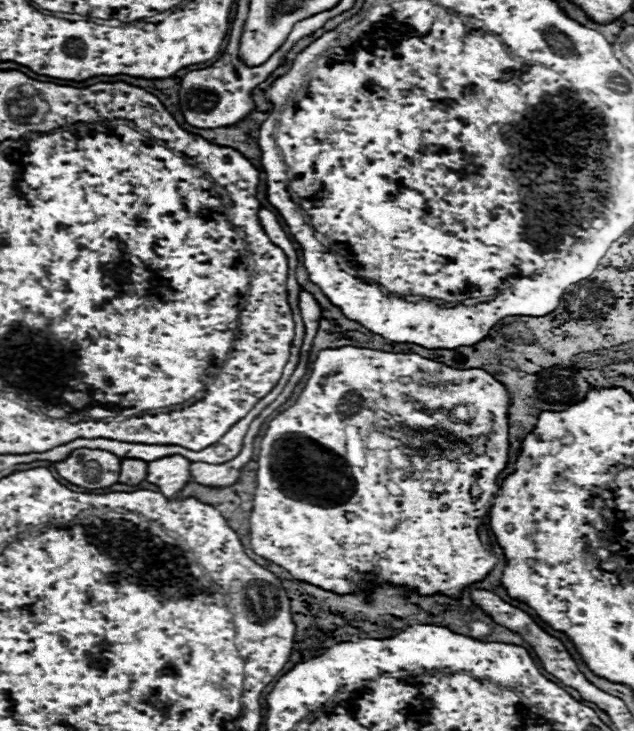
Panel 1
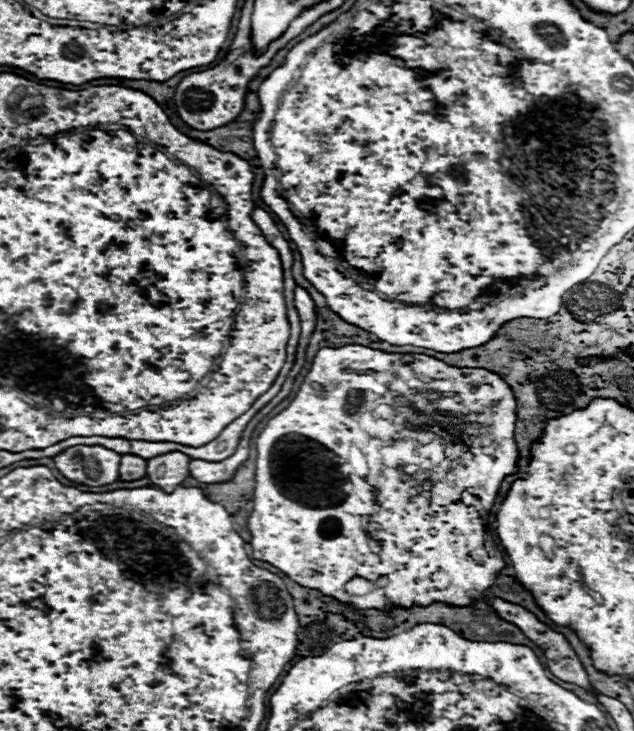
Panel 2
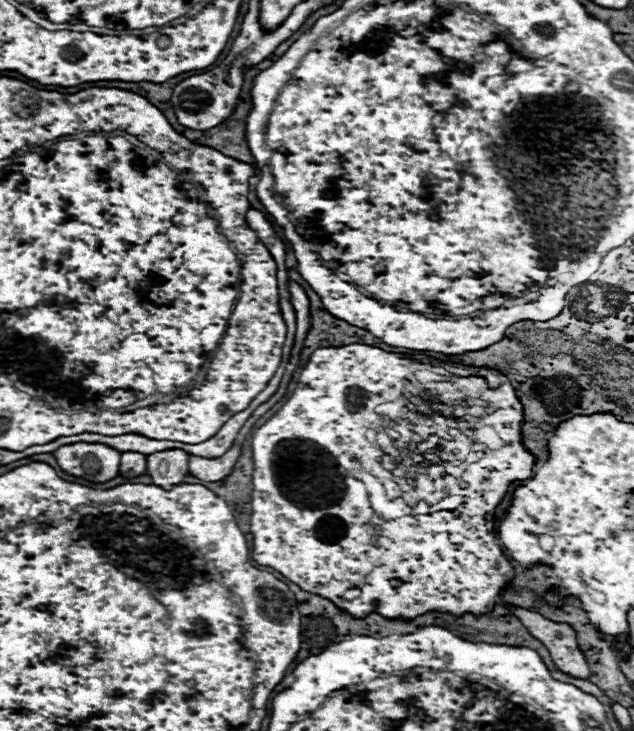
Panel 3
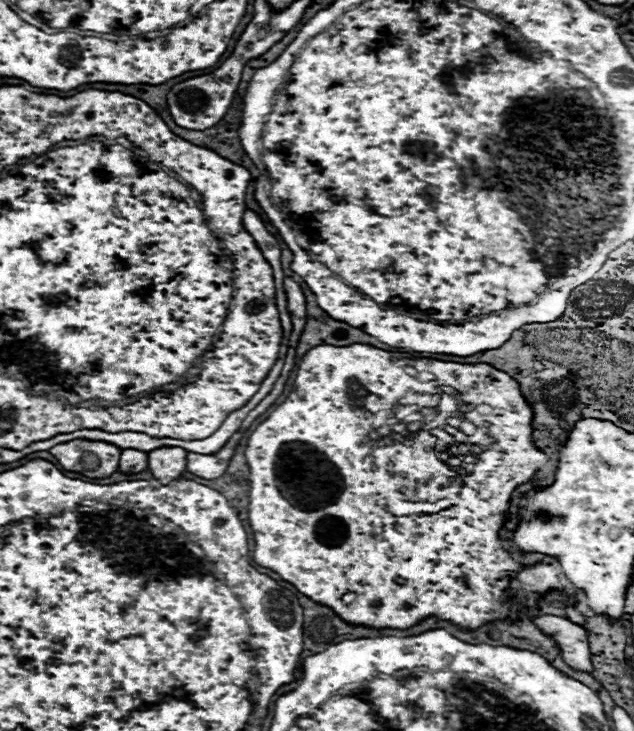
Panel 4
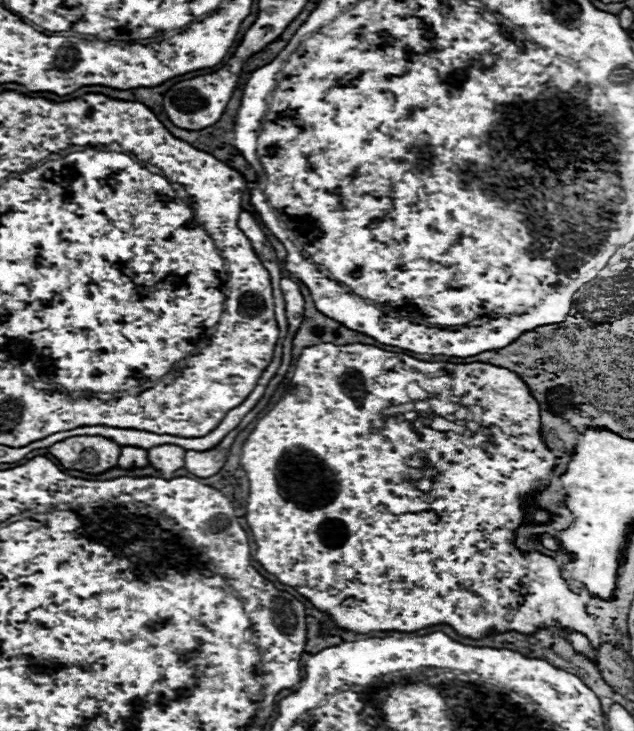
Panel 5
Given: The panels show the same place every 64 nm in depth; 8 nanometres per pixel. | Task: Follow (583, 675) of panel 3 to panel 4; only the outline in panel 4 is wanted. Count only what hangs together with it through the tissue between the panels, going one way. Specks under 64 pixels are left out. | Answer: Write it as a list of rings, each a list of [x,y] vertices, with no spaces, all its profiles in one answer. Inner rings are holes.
[[[534,616],[532,622],[536,624],[538,630],[552,636],[552,640],[556,642],[556,648],[560,650],[564,662],[570,668],[588,672],[590,648],[588,648],[588,636],[584,628],[558,616]]]

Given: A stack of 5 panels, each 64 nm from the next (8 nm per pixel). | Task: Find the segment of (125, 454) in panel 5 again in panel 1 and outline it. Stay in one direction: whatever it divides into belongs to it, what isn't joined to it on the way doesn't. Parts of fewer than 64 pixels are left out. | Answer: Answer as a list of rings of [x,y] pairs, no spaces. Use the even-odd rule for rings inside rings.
[[[122,460],[122,466],[120,466],[120,480],[122,484],[128,484],[128,486],[136,486],[140,482],[146,480],[146,466],[142,460]]]

